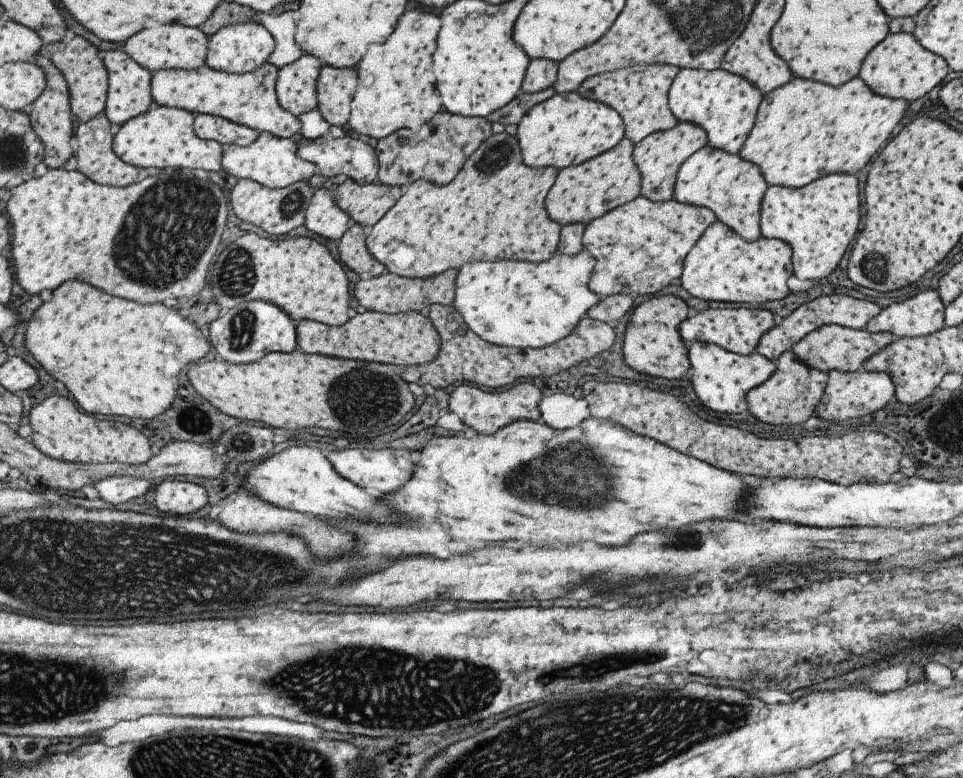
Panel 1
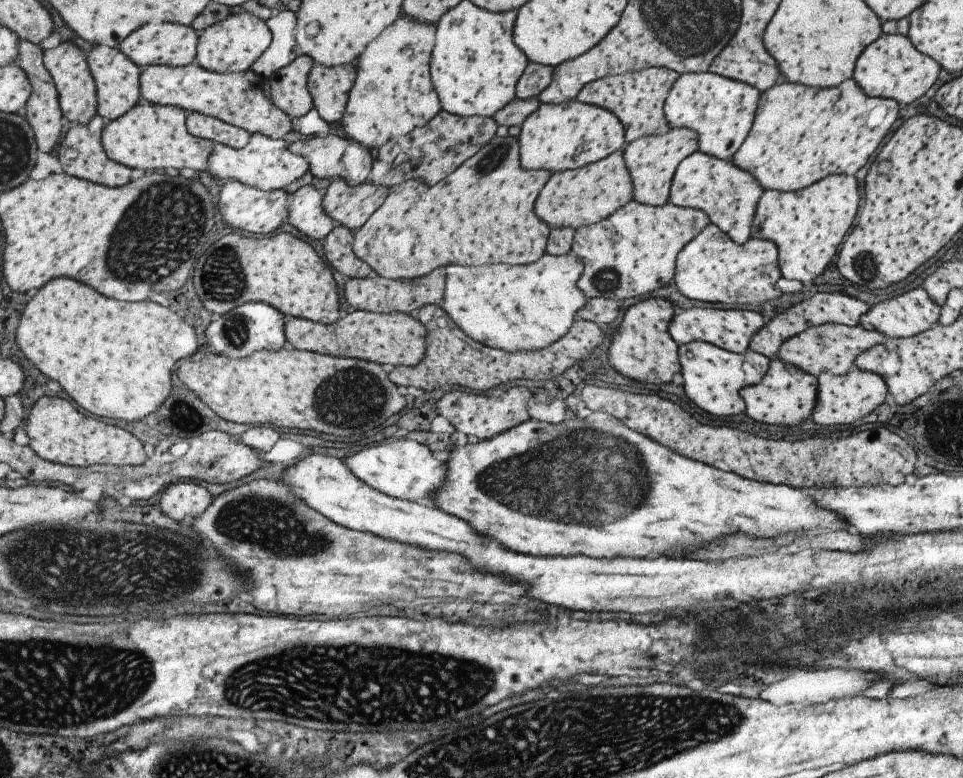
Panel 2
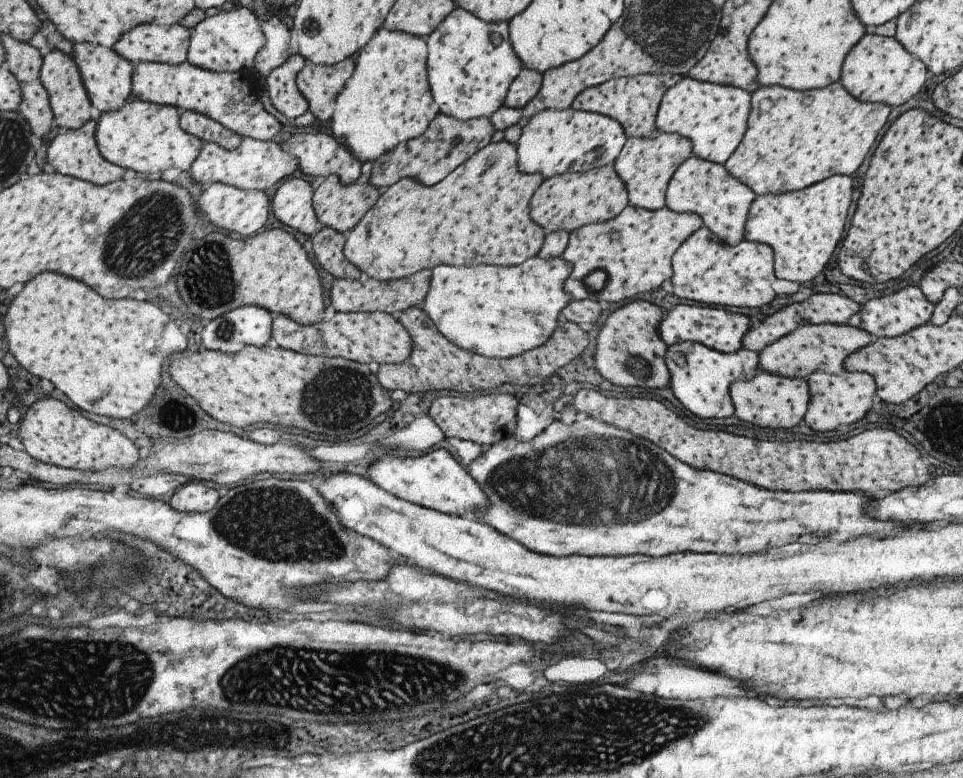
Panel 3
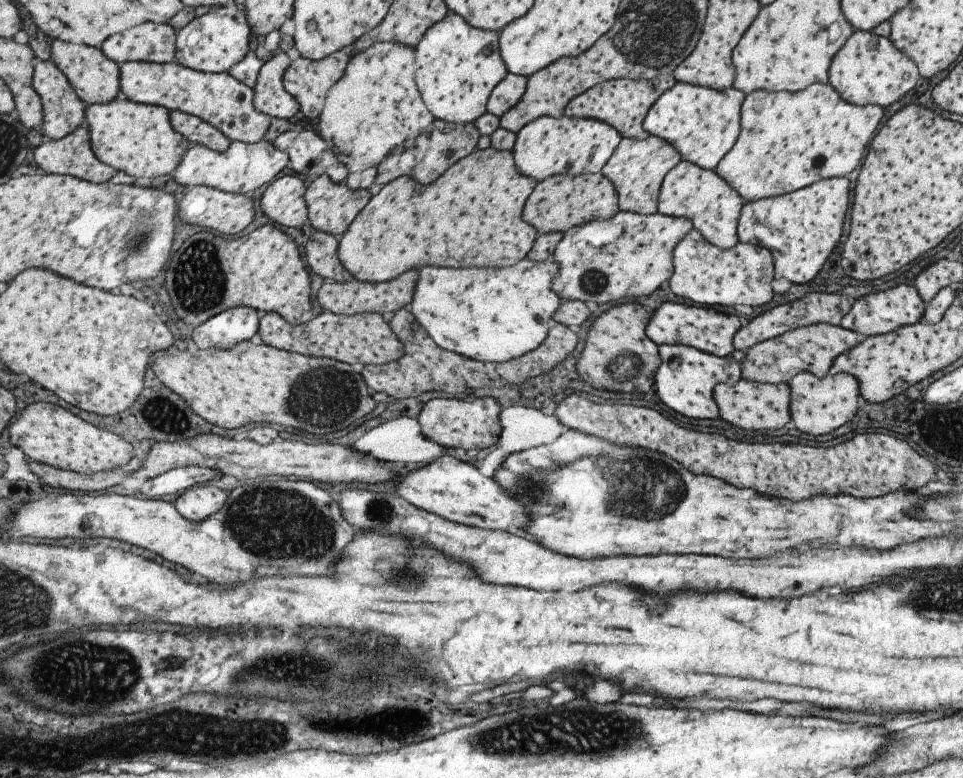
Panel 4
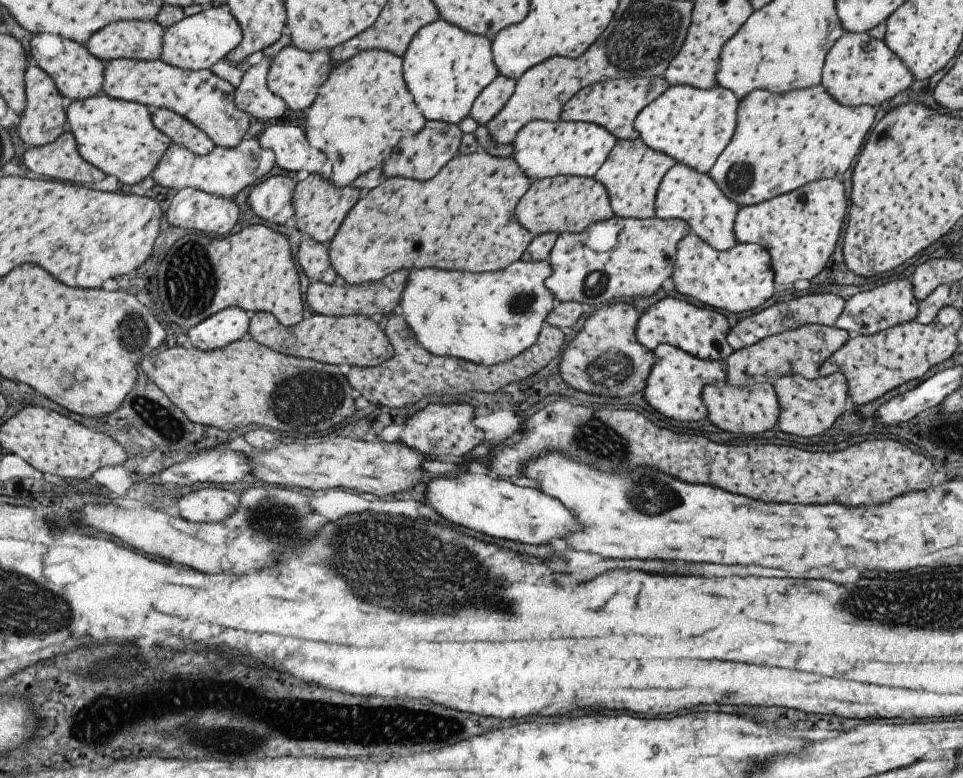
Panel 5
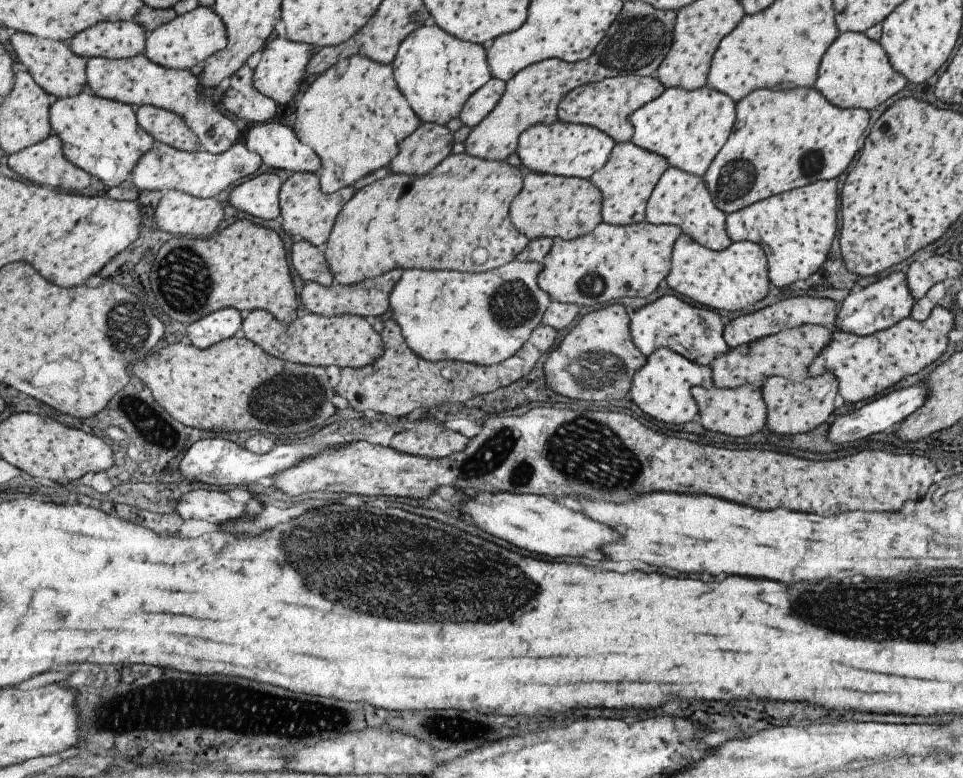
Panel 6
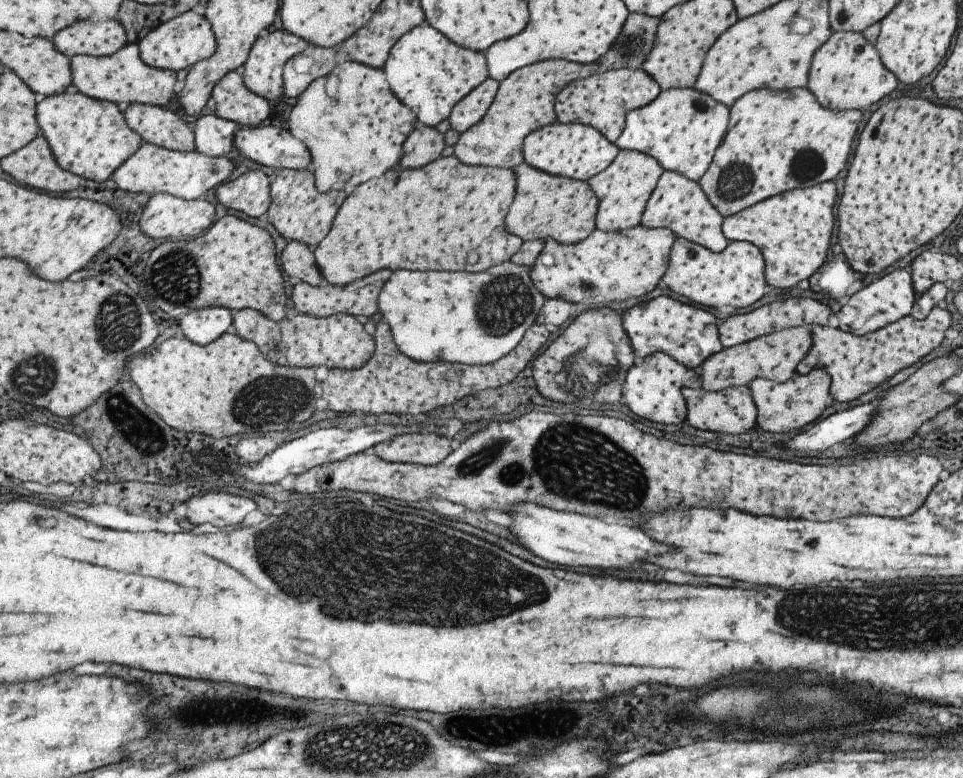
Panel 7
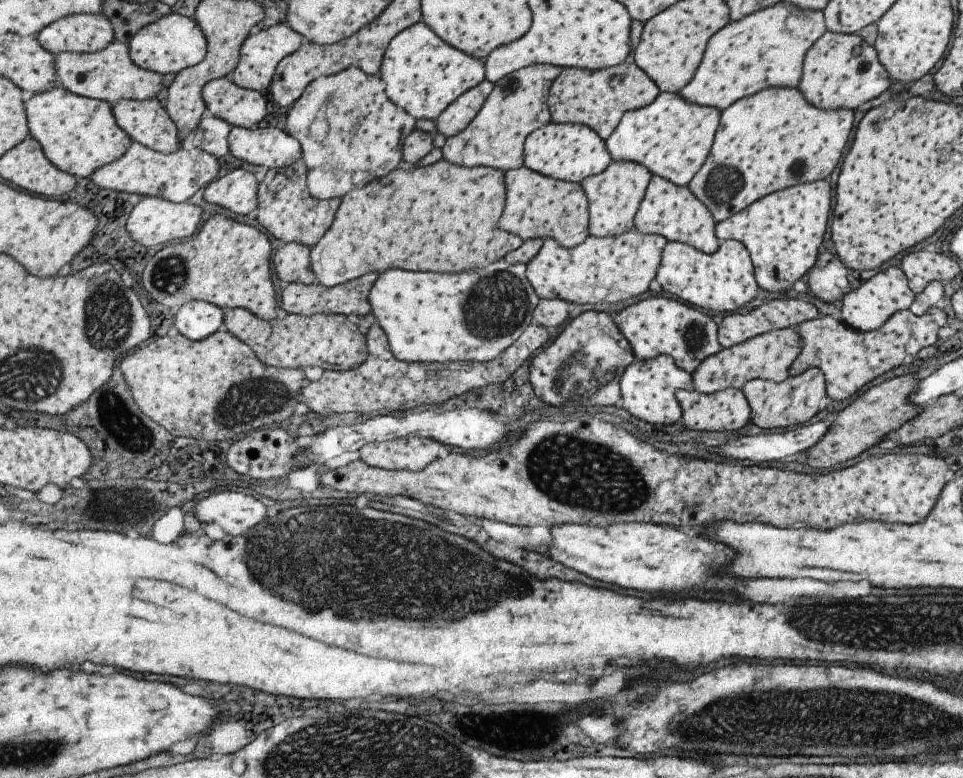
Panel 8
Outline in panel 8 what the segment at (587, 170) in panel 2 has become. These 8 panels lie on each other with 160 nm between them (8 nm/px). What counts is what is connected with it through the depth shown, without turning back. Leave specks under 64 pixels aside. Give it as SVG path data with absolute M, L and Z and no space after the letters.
M525 166L503 173L505 202L497 220L500 230L519 236L522 241L551 238L558 246L578 246L588 236L587 198L579 183L543 176Z

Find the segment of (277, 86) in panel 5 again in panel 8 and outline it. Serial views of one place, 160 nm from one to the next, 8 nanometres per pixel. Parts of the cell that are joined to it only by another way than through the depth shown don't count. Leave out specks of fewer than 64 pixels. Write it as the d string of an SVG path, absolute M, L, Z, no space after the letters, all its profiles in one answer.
M285 23L277 24L267 29L254 29L243 38L243 42L241 42L241 46L237 50L237 65L225 78L239 88L256 92L268 90L269 82L271 82L279 60L295 52L303 42L302 37L293 32Z

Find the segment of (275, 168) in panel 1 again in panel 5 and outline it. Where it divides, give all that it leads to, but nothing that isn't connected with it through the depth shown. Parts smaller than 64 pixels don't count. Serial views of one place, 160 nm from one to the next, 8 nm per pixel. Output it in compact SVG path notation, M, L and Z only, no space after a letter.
M257 136L242 140L233 148L215 147L206 155L198 155L187 150L183 145L171 145L158 162L151 176L156 184L181 190L191 187L219 197L233 198L245 186L251 186L267 176L275 164L274 154L269 149L260 147Z

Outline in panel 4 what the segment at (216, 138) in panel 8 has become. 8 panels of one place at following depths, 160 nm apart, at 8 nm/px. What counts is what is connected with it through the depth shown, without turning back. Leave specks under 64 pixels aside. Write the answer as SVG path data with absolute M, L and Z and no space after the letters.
M127 61L121 64L122 92L138 103L183 111L217 127L231 141L254 143L263 138L271 117L259 112L252 103L254 92L229 73L204 73L181 66L178 62L152 63Z

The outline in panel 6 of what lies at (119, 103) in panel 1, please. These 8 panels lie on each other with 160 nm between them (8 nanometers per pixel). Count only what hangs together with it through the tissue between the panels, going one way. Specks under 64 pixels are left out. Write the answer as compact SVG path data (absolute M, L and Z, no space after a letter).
M11 34L9 38L16 57L19 57L22 68L27 68L36 78L36 81L47 92L54 94L59 99L77 96L88 84L88 60L83 55L78 55L67 41L44 39L34 34Z

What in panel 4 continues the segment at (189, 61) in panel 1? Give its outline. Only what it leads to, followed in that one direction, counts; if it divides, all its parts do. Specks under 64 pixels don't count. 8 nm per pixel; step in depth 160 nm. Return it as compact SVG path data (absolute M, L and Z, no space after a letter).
M146 22L115 34L115 38L109 38L101 49L119 64L127 61L171 63L175 62L176 34L168 24Z

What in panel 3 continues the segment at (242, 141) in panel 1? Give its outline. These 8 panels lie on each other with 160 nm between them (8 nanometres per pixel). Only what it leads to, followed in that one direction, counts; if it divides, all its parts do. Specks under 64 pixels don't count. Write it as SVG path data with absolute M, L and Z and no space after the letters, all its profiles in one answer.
M193 111L180 112L182 129L190 135L195 135L203 143L215 143L225 150L233 150L239 146L242 137L226 129L221 123Z

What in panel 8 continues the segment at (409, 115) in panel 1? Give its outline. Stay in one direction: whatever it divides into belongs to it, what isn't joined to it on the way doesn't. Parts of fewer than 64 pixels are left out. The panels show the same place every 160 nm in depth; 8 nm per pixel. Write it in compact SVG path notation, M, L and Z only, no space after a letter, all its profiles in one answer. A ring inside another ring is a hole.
M351 66L337 74L315 78L315 81L305 86L299 100L293 102L287 114L286 132L300 145L301 160L305 166L305 184L309 196L313 199L329 200L337 196L340 198L355 186L365 186L369 180L389 174L399 164L402 159L403 140L414 130L416 120L387 99L383 94L383 86L385 84L377 74L367 76L359 68ZM337 110L353 110L359 118L355 124L329 124L327 116L331 114L331 120L337 120Z

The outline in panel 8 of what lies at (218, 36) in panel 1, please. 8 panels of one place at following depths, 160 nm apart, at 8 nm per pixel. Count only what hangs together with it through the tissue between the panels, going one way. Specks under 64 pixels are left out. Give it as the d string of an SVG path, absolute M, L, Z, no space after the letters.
M173 12L139 30L128 46L131 60L137 66L163 75L178 74L206 57L206 38L196 20Z

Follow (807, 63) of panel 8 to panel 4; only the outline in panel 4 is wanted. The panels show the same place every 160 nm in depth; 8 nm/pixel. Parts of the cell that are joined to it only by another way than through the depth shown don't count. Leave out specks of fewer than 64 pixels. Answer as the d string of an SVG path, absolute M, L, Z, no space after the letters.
M854 30L851 36L843 43L843 46L835 53L830 62L829 85L845 101L854 105L879 105L880 107L889 106L901 96L907 94L917 84L920 79L915 63L900 50L897 50L893 43L887 38L873 34L872 30Z

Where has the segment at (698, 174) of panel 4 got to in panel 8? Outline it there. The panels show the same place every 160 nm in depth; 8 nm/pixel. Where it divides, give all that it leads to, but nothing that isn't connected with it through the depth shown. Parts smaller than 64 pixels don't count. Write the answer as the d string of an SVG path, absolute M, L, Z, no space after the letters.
M651 175L651 180L647 183L633 224L640 233L661 235L668 241L688 244L705 254L714 253L720 242L714 233L714 218L707 207L691 194L688 186L673 184L657 175Z

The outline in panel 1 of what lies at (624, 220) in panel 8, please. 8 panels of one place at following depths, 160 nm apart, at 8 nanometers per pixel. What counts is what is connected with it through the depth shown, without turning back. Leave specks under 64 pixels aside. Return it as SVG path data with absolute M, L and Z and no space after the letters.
M678 122L670 129L650 133L636 142L632 150L632 159L642 178L640 195L658 203L671 199L678 168L695 151L704 147L707 141L706 134L701 127L689 122Z

